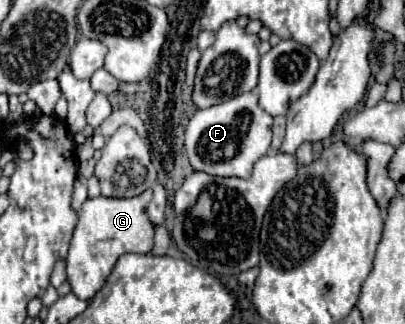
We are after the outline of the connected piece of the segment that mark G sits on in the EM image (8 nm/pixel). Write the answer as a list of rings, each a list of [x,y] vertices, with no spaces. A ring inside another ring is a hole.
[[[144,191],[132,199],[112,199],[112,197],[88,197],[78,211],[78,225],[66,259],[68,283],[78,299],[90,301],[104,279],[108,279],[116,259],[124,253],[150,253],[154,247],[154,225],[146,215],[146,207],[152,199],[152,191]]]

